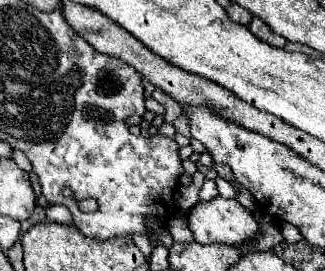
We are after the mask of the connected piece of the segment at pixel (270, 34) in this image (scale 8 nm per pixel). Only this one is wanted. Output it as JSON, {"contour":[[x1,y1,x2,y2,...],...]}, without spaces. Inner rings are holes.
{"contour":[[253,18,249,30,251,30,259,40,263,40,263,42,275,46,275,48,283,48,283,46,287,44,287,40,285,40,283,36,275,34,275,32,273,32,273,30,271,30,271,28,261,20,261,18]]}

